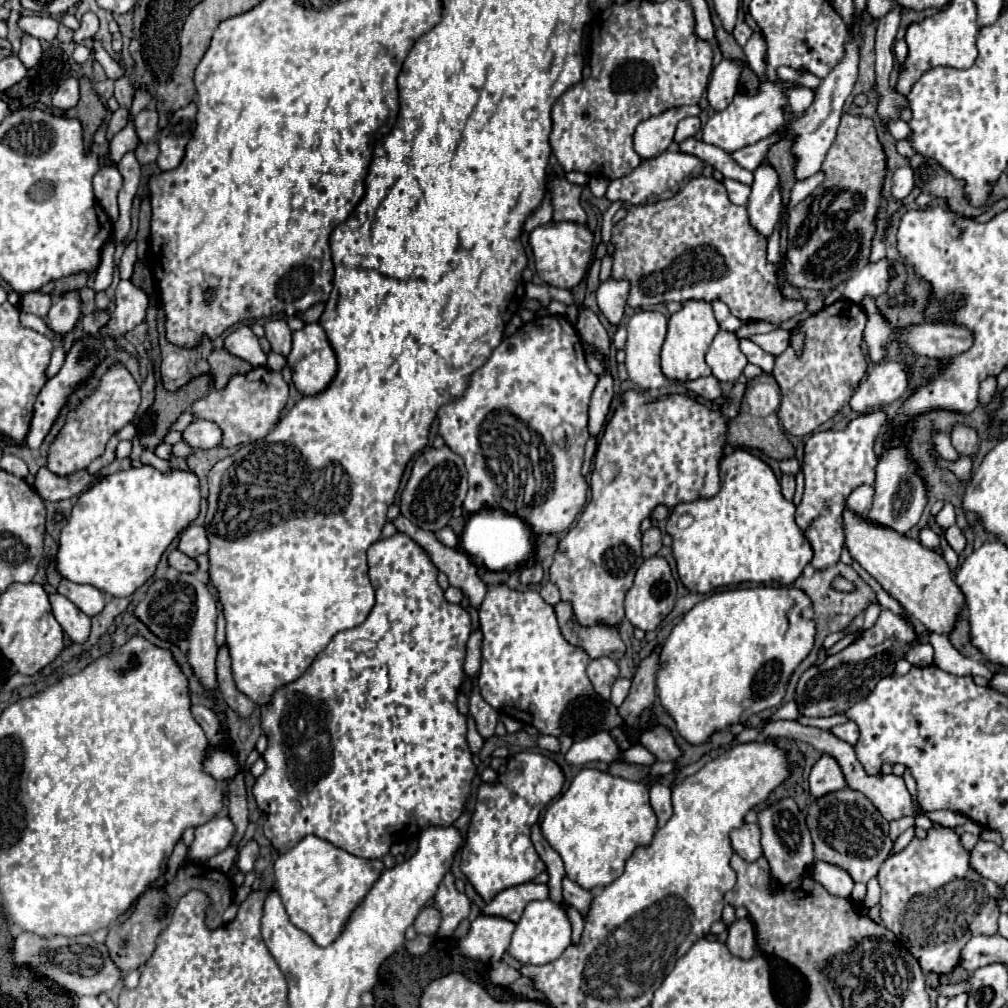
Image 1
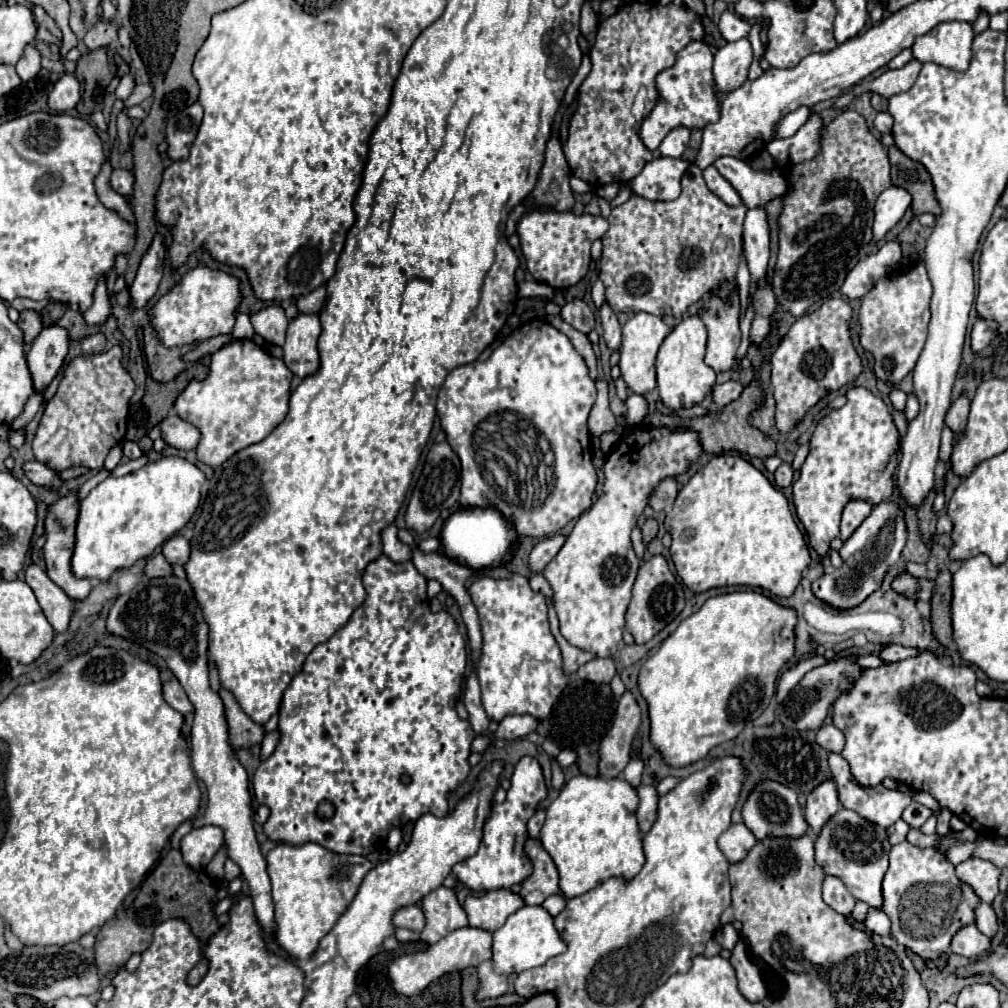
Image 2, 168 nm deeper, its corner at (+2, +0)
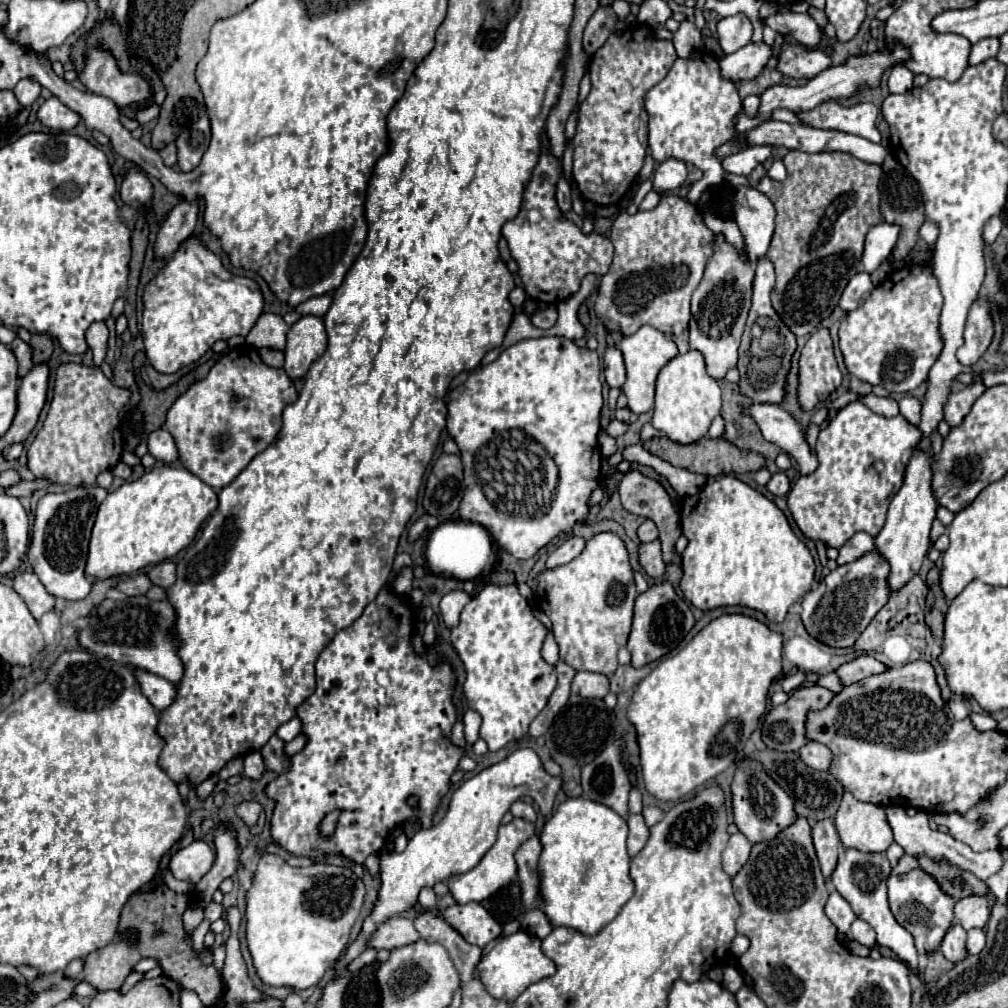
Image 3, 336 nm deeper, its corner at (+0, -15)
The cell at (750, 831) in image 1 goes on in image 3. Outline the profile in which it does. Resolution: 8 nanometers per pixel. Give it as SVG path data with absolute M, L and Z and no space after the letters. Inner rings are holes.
M736 833L730 837L728 841L728 847L724 849L722 853L722 865L724 865L724 871L734 877L742 865L748 861L750 857L750 851L752 851L752 843L742 835L742 833Z

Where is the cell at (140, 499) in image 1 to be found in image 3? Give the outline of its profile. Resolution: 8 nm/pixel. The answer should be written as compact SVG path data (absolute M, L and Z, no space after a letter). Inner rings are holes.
M158 465L136 481L128 481L100 503L90 535L86 575L110 579L130 575L174 557L190 545L202 521L216 509L218 499L210 485L184 467Z

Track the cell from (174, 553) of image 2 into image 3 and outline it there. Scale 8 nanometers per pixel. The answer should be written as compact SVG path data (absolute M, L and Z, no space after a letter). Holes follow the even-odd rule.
M164 561L154 565L154 569L148 573L150 581L154 585L162 585L162 587L170 587L174 583L174 571L176 571L176 563L172 561Z

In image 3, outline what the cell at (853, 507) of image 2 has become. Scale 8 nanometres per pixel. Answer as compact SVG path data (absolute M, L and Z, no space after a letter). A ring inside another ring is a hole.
M858 531L852 539L848 539L844 543L836 561L838 561L838 565L844 565L844 563L850 563L850 561L856 561L858 557L862 557L864 553L868 553L872 549L874 549L874 537L866 535L864 531Z

